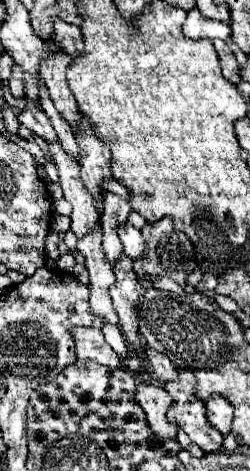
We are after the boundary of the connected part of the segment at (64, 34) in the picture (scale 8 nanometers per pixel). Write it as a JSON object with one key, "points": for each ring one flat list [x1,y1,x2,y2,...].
{"points":[[56,17,56,19,54,19,54,31,56,31,56,41,58,41,58,45,60,45,70,57,76,57,76,55,82,55,82,53,84,53,84,41,82,41,80,27,70,25,70,23,64,23,60,17]]}

